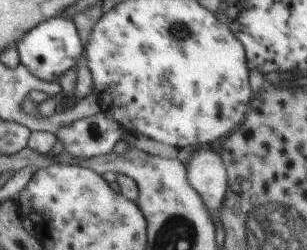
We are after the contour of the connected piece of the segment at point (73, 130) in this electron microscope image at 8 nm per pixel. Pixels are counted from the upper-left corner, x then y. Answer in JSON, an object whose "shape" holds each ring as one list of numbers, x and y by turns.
{"shape":[[101,111,62,127,56,135,69,154,75,158,89,158,112,152,123,132,113,117]]}

